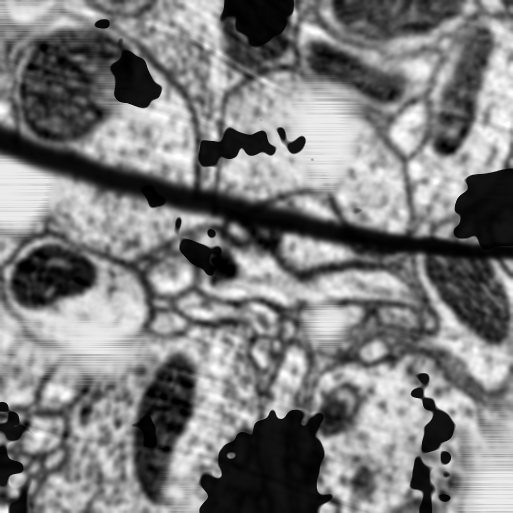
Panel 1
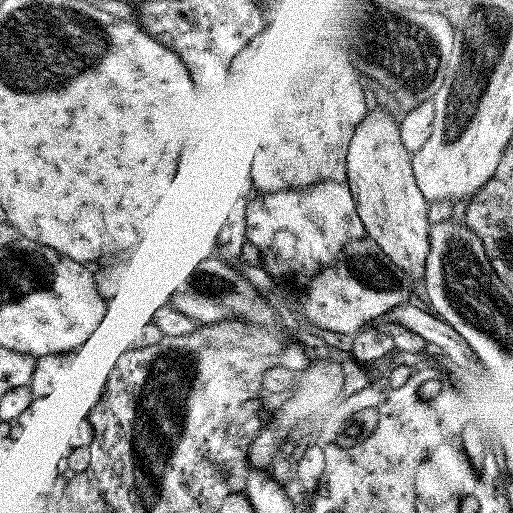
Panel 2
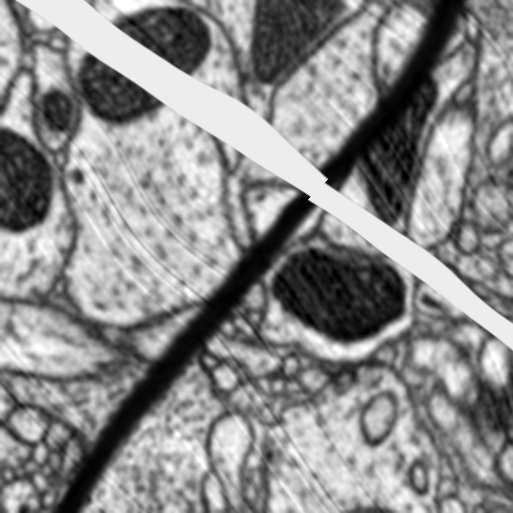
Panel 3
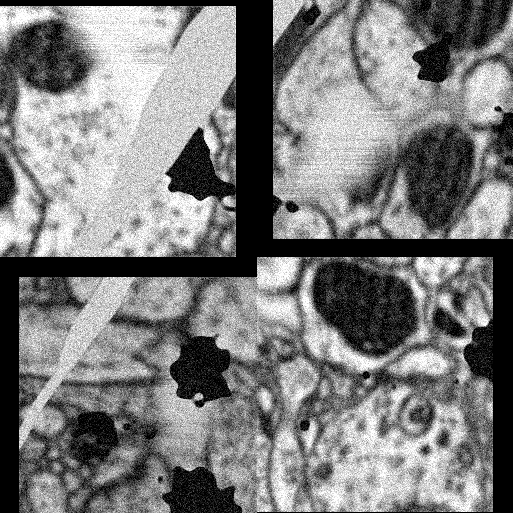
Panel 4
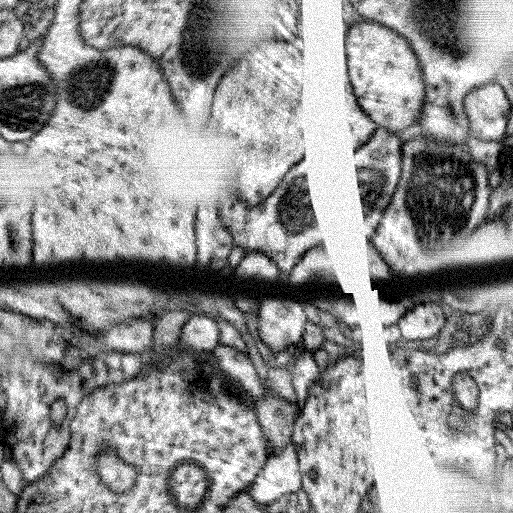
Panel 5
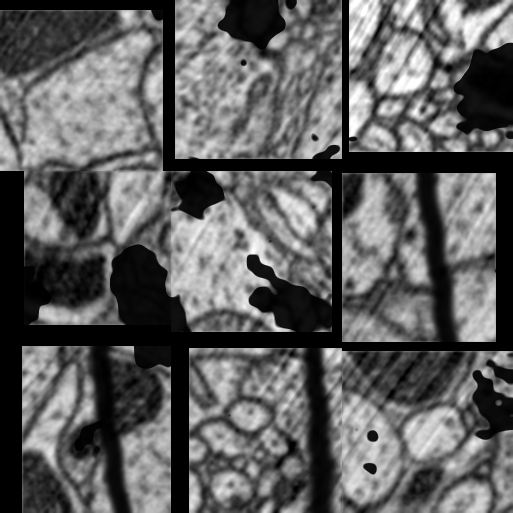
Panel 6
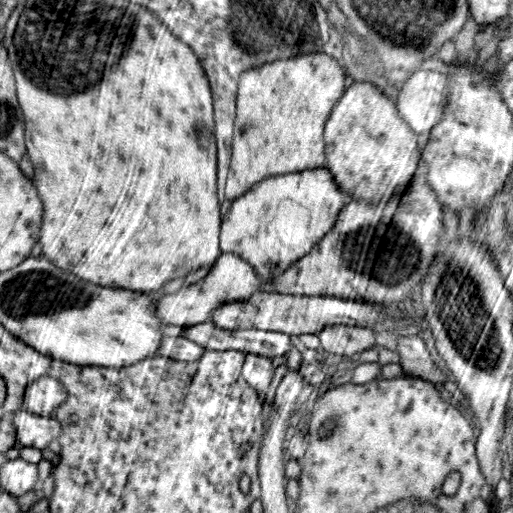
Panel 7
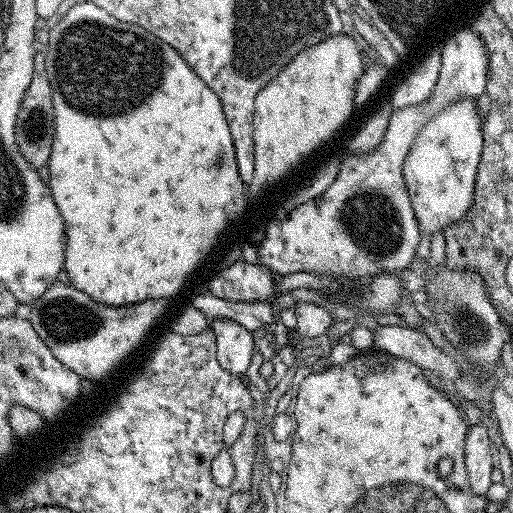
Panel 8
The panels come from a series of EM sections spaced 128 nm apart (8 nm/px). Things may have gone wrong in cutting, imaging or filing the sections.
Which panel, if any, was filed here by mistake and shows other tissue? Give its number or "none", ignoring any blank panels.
none

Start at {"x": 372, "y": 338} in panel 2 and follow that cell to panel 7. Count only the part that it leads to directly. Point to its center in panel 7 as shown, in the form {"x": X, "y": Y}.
{"x": 347, "y": 341}

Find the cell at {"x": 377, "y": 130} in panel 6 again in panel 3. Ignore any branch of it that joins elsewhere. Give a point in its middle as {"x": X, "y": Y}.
{"x": 259, "y": 363}

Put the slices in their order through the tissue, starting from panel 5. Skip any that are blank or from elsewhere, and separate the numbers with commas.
5, 4, 3, 6, 8, 7, 1, 2

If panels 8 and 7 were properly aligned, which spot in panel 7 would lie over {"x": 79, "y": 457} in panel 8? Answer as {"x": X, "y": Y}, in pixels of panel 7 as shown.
{"x": 127, "y": 482}

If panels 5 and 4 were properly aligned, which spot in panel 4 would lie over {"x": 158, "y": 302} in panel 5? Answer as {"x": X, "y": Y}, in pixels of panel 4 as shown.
{"x": 241, "y": 373}

